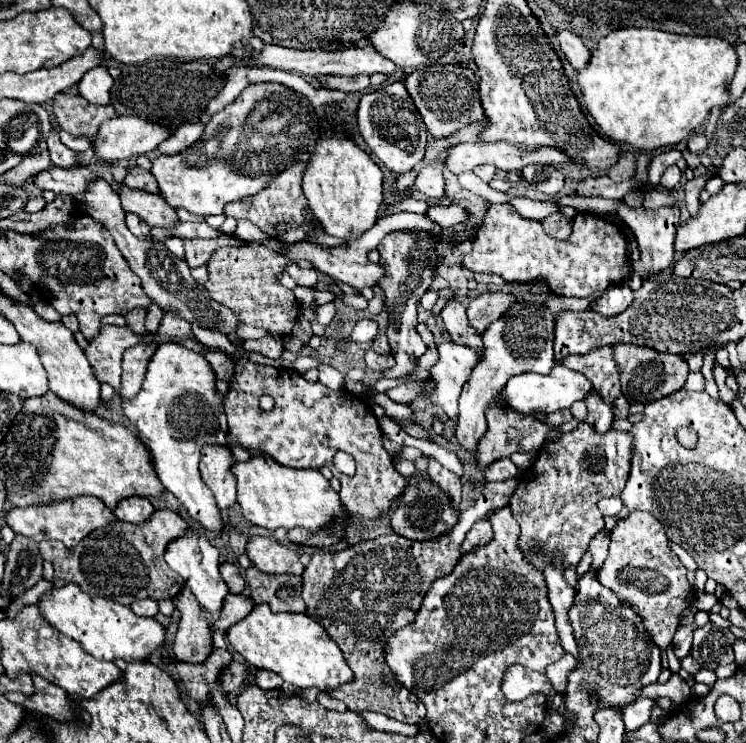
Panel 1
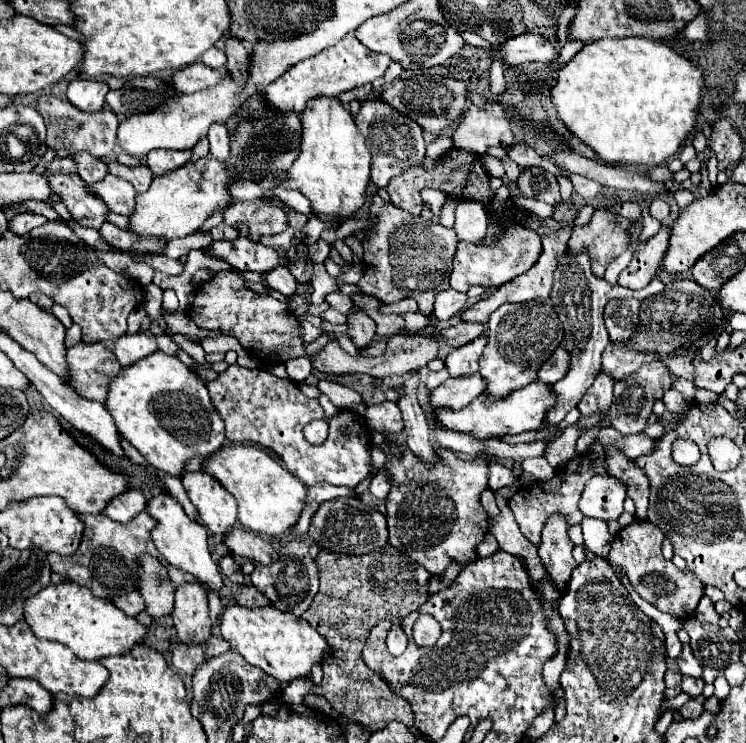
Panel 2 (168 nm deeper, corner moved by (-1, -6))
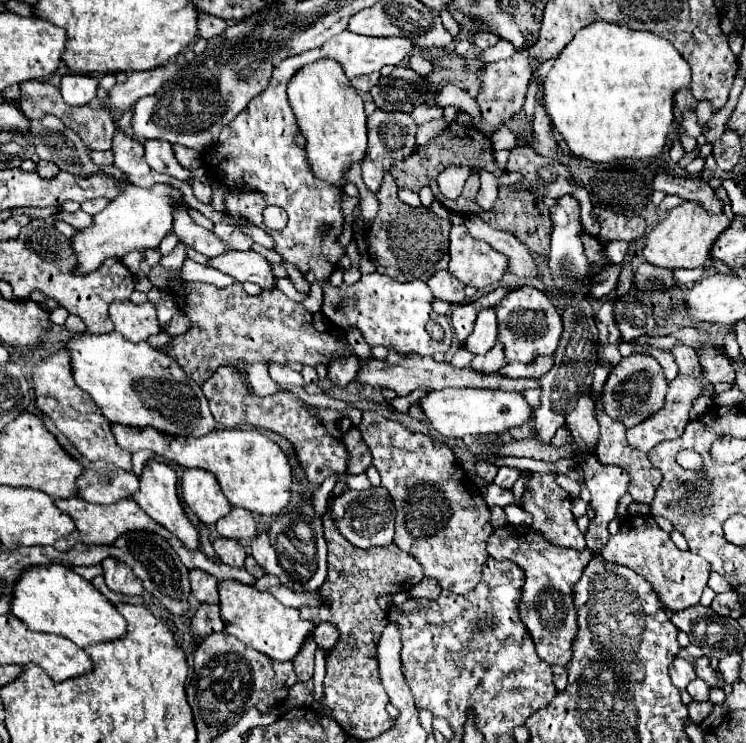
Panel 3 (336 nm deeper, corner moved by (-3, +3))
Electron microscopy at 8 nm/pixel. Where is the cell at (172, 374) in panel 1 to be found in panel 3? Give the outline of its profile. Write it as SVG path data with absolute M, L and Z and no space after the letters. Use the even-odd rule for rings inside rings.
M85 332L71 336L63 342L63 348L69 352L75 384L89 394L109 422L139 428L153 426L161 432L181 436L203 436L215 428L201 386L195 386L195 382L179 370L179 364L175 364L173 358L159 354L159 350L151 348L147 342L127 342L119 332Z

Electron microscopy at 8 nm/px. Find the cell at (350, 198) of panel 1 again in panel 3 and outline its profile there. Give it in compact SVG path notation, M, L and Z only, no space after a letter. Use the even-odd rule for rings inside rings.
M325 58L297 70L295 76L291 78L291 82L287 84L287 94L289 94L291 108L297 116L299 130L307 138L305 150L307 150L307 158L309 158L313 172L319 178L323 178L327 182L335 182L335 186L343 188L343 184L345 184L343 172L353 162L361 162L365 158L365 150L367 150L367 128L365 128L367 116L365 116L365 108L363 108L363 98L351 86L349 78L343 72L343 66L335 60L325 60Z

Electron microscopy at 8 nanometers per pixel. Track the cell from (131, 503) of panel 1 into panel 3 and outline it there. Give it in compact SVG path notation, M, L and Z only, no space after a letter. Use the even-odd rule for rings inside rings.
M89 462L77 478L77 496L93 504L111 504L139 490L139 478L109 462Z

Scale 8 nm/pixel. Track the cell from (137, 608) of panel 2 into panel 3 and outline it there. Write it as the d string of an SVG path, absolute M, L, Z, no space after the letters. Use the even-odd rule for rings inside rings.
M105 558L101 566L103 566L103 572L105 572L103 574L105 584L109 586L109 590L121 592L121 594L127 594L127 596L135 596L135 594L143 592L139 578L133 574L133 570L125 562L119 562L115 558Z

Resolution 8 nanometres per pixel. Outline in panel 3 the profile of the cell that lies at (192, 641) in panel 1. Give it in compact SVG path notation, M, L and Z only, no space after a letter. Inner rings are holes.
M191 570L189 582L191 582L191 590L199 602L211 602L211 604L219 602L217 580L211 574L207 574L203 570Z

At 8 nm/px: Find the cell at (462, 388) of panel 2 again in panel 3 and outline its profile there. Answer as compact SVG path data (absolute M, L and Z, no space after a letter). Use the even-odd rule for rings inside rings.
M497 342L487 354L475 356L473 362L471 362L471 368L473 368L473 370L479 370L479 372L483 372L483 374L491 374L491 372L497 372L503 364L505 364L503 344Z

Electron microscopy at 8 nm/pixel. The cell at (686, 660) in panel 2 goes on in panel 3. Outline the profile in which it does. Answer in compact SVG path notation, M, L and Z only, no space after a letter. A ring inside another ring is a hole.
M701 656L695 660L695 672L701 680L705 680L711 688L723 688L723 680L719 678L719 674L711 668L709 664L709 658L707 656Z

